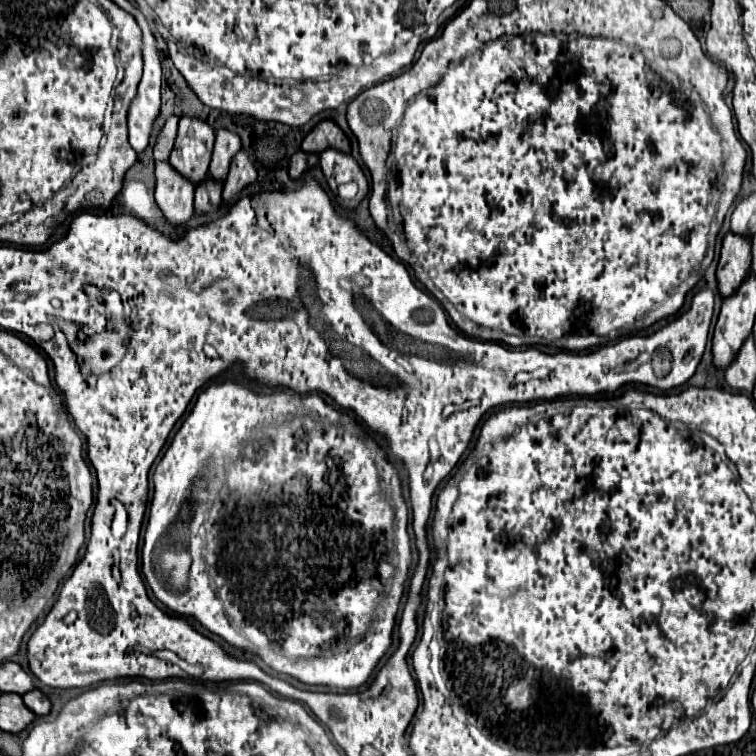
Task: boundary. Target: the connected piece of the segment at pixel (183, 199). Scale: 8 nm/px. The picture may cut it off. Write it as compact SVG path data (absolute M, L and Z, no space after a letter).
M169 161L155 163L155 201L169 223L181 225L193 215L193 183L177 173Z

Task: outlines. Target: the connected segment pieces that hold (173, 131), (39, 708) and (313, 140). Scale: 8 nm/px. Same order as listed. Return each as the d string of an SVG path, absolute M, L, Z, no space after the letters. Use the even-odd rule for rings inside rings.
M171 115L165 119L165 123L157 135L155 147L153 147L155 159L169 159L169 151L173 149L175 135L177 135L177 123L179 123L179 115Z
M31 689L27 693L23 693L23 703L35 713L35 715L47 715L51 709L49 699L39 691L39 689Z
M325 119L319 125L315 125L315 129L303 139L301 149L307 153L321 153L329 147L349 153L349 139L335 121Z

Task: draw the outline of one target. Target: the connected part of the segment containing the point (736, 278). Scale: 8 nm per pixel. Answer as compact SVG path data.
M729 231L723 237L721 259L717 267L719 291L723 297L733 293L743 283L743 279L749 273L749 267L751 267L751 239Z

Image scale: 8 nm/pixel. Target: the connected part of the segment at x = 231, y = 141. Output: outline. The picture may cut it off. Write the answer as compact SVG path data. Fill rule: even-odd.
M219 129L209 173L217 175L217 179L225 179L225 171L229 171L229 163L239 149L241 149L239 135L235 131L229 131L229 129Z

